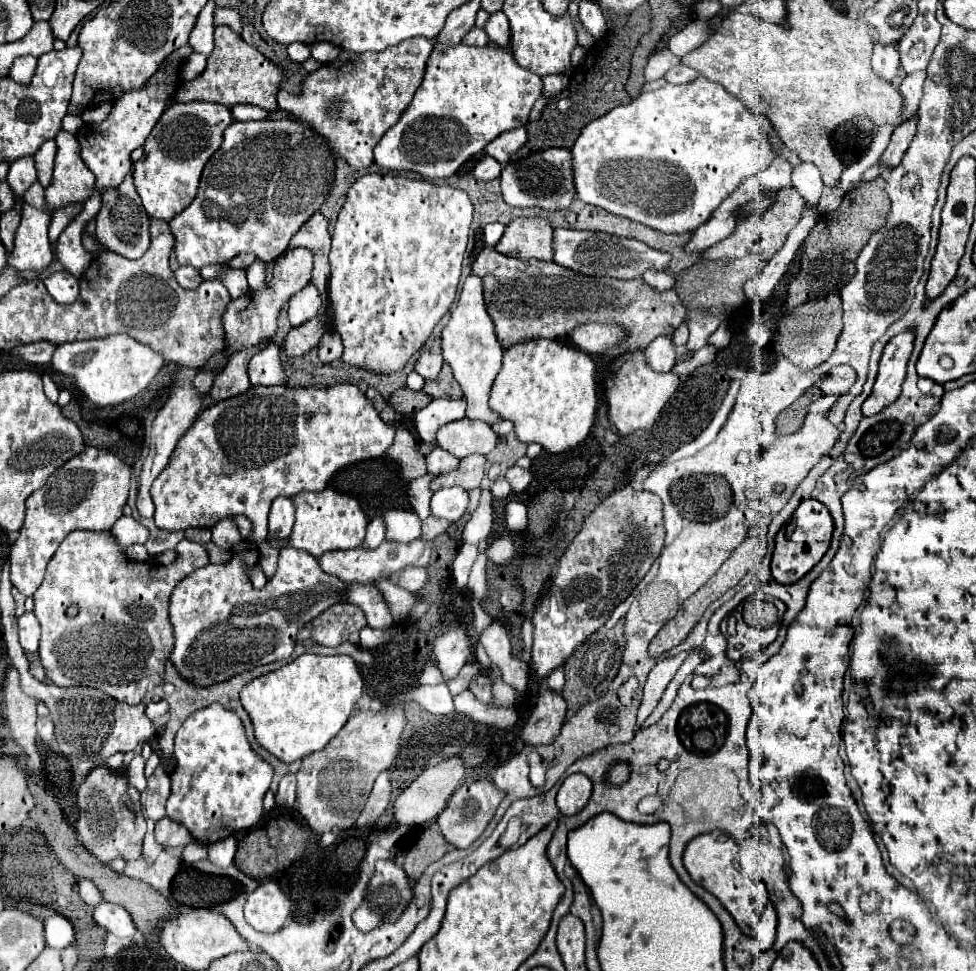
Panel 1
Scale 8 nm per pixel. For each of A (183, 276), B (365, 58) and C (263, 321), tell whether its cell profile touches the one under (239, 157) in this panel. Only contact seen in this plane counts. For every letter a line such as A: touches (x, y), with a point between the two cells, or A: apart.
A: touches (191, 265)
B: touches (318, 135)
C: touches (281, 253)

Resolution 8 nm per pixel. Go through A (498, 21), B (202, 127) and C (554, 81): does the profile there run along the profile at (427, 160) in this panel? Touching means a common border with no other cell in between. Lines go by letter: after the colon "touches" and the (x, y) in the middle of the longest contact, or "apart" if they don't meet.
A: touches (499, 46)
B: apart
C: touches (542, 85)

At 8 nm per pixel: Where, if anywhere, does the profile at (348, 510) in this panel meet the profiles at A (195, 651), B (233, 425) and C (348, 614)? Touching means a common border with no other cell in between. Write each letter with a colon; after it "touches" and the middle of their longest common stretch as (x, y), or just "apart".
A: touches (304, 551)
B: touches (309, 491)
C: apart

